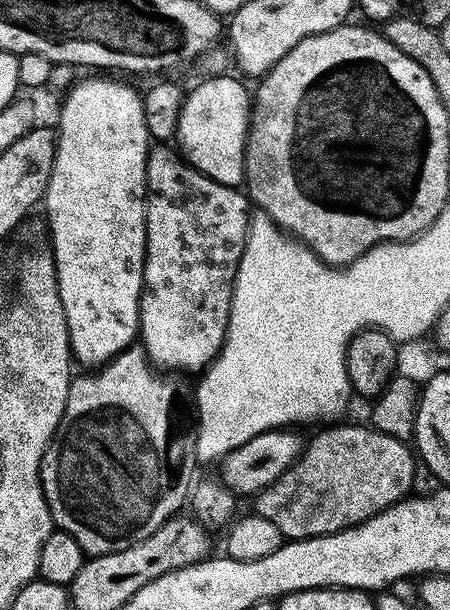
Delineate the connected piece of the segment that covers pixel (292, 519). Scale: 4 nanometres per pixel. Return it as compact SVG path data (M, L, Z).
M343 424L323 427L308 445L306 442L295 464L290 465L274 483L254 498L254 512L269 519L269 523L277 527L280 538L300 541L306 537L320 537L347 529L351 525L360 525L373 515L385 511L390 505L396 505L412 492L417 457L412 446L411 449L407 446L406 440L390 437L388 433L380 433L378 429L366 424Z

